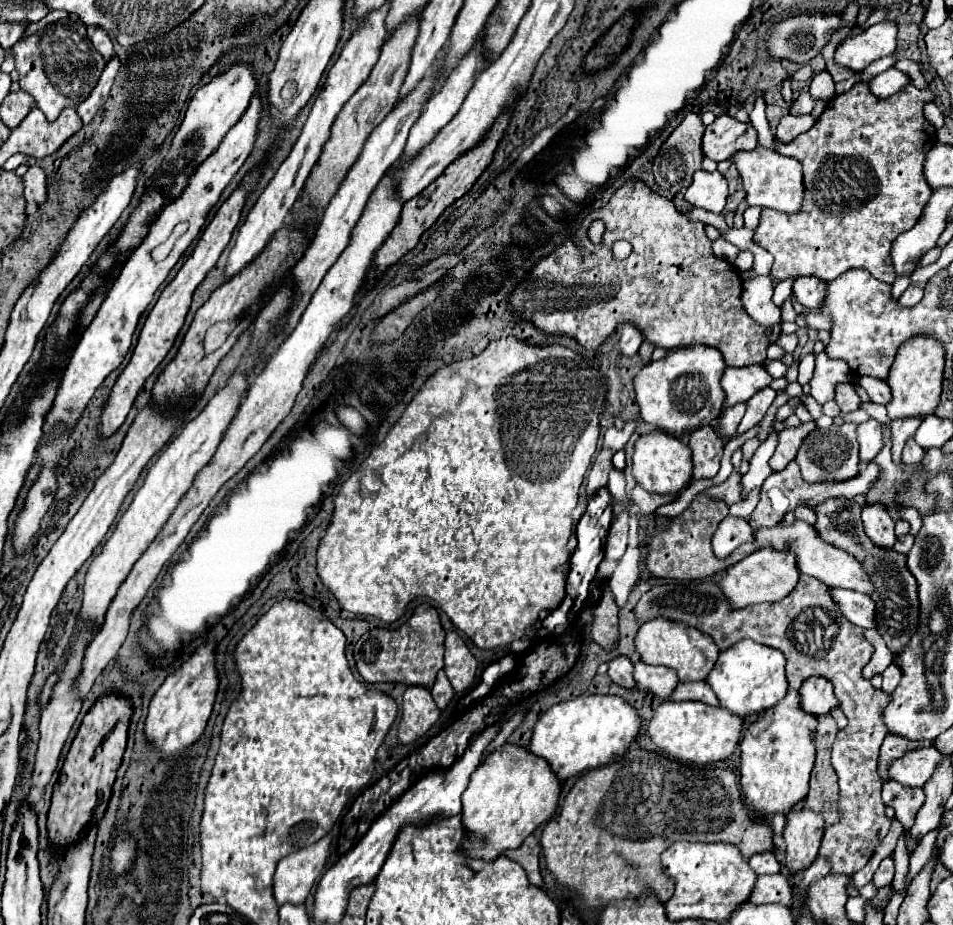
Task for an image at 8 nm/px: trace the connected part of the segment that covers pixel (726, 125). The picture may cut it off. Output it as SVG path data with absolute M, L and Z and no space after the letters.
M725 114L705 128L703 154L715 162L727 160L741 150L753 150L755 146L757 130L751 126L751 122L743 124Z

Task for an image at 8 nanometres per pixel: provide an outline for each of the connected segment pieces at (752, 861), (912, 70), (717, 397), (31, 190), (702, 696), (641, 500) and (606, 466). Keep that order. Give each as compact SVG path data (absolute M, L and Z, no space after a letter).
M763 852L763 854L751 856L749 858L749 866L757 874L777 874L777 872L781 872L781 864L777 862L775 854L771 854L771 852Z
M901 58L901 60L895 64L895 68L901 70L903 74L907 74L907 76L911 78L911 84L915 84L917 88L927 88L927 82L925 82L925 78L923 78L921 68L919 68L917 62L907 60L907 58Z
M679 348L665 358L647 364L639 376L635 376L635 394L639 404L639 416L643 422L667 430L675 436L693 432L703 424L719 418L725 392L721 390L721 376L727 364L717 348Z
M31 166L29 172L23 176L25 180L25 198L27 202L35 202L41 206L47 198L47 176L41 166Z
M681 682L675 696L669 700L697 700L709 706L719 706L719 700L707 682Z
M635 486L635 490L633 490L633 500L641 508L643 514L653 514L659 506L669 504L669 502L673 502L677 498L679 498L679 494L665 494L665 496L661 496L661 494L647 492L641 486Z
M601 448L601 452L597 454L593 466L589 468L589 474L587 474L587 498L591 494L595 494L599 488L607 486L607 476L609 476L609 470L611 470L611 458L613 458L613 450L607 450L607 448Z

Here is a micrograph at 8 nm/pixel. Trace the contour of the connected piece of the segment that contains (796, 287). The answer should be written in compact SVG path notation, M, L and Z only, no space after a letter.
M803 276L799 280L795 280L793 284L793 292L795 292L795 298L809 310L817 310L821 308L821 304L825 302L825 296L827 296L827 282L819 280L819 278L811 278L811 276Z

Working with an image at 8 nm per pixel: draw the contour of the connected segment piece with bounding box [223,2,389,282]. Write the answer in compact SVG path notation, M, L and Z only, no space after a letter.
M385 2L383 8L379 8L379 10L365 16L365 20L359 24L355 34L351 36L351 40L345 44L345 48L343 48L339 60L335 62L335 66L329 70L327 82L325 82L323 90L319 92L319 96L317 96L317 100L315 100L315 104L309 112L309 118L303 126L303 130L301 130L299 140L295 142L291 154L287 156L287 160L281 164L281 168L277 170L273 180L267 184L267 188L259 196L257 204L251 208L245 224L239 228L237 242L235 242L235 246L233 246L233 250L227 258L227 264L225 264L225 272L223 272L225 282L231 280L233 276L237 276L243 268L247 268L267 248L267 244L273 240L275 232L283 228L287 216L295 208L299 192L303 190L303 180L307 180L311 168L315 166L315 160L319 160L319 152L323 150L325 140L329 140L335 116L345 106L345 102L355 94L355 90L363 84L363 80L367 80L367 76L371 74L371 68L377 64L381 44L385 40L387 8L389 8L389 4Z

